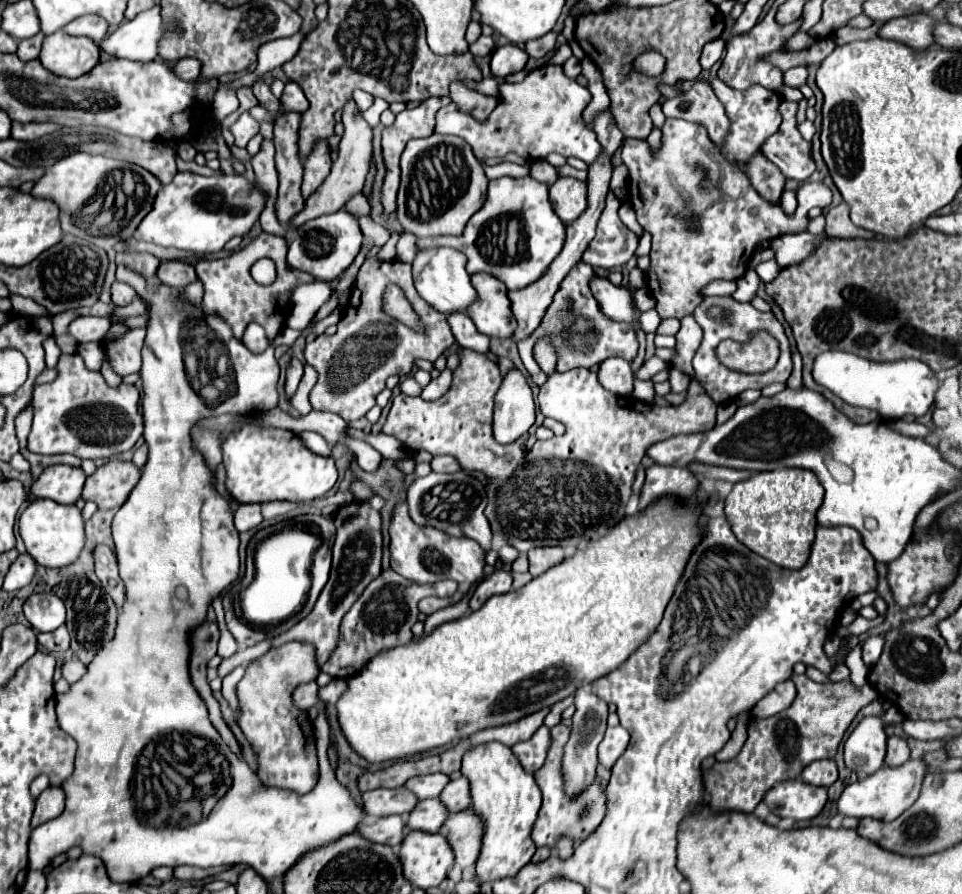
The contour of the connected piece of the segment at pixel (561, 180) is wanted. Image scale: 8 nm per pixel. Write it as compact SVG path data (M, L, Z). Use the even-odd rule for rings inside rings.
M558 177L558 181L550 185L550 201L564 223L576 221L588 205L586 183L572 177Z

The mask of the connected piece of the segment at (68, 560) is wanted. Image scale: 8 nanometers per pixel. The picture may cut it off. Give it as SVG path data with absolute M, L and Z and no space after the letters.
M36 499L20 515L20 537L26 551L42 567L66 567L72 565L84 549L84 519L76 505L60 505L50 499Z

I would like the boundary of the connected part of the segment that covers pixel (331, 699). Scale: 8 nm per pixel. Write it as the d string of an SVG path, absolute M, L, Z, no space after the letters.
M332 679L328 685L320 687L318 695L326 705L334 705L338 701L338 697L342 695L342 691L346 689L344 681L340 679Z

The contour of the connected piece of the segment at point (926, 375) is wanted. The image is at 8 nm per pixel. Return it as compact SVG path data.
M826 351L818 355L812 368L814 380L828 387L836 397L852 407L864 407L876 411L884 421L902 419L904 415L922 417L934 403L938 381L934 371L918 359L898 361L870 361L854 353Z

